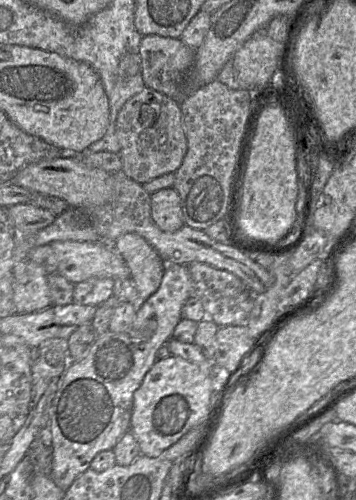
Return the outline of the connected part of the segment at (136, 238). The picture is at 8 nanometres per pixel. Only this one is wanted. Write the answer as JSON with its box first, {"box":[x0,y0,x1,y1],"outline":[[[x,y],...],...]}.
{"box":[114,233,167,304],"outline":[[[126,233],[114,242],[115,250],[130,269],[130,281],[135,287],[135,302],[140,304],[157,291],[167,263],[140,235]]]}

